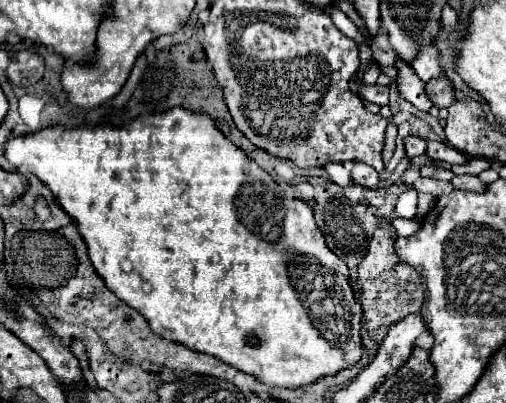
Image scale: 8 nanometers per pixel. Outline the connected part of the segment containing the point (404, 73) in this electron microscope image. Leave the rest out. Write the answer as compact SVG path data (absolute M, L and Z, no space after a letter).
M397 59L397 71L399 71L399 77L397 77L399 91L403 93L403 97L415 107L433 107L433 103L429 101L429 95L425 93L425 83L415 75L411 65Z

